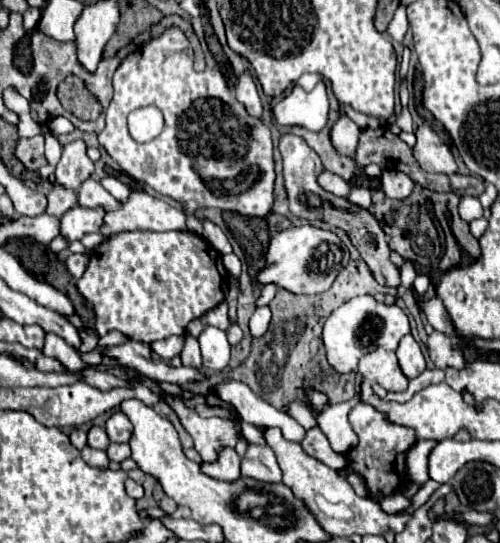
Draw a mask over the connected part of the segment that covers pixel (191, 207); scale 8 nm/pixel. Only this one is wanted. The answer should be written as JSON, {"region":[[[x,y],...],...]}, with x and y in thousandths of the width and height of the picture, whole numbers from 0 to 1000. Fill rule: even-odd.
{"region":[[[340,48],[320,66],[300,77],[276,85],[268,96],[252,103],[252,110],[236,122],[228,136],[228,180],[212,203],[212,236],[196,247],[200,269],[212,273],[220,291],[268,331],[288,335],[312,354],[352,368],[372,387],[376,424],[396,427],[388,390],[396,383],[440,383],[476,390],[484,398],[516,398],[532,401],[544,387],[548,372],[548,295],[544,295],[544,258],[540,239],[524,228],[524,221],[504,217],[488,195],[464,177],[460,162],[440,129],[388,129],[388,96],[372,70],[372,63]],[[308,192],[328,210],[328,239],[316,254],[296,265],[272,265],[252,236],[252,214],[244,199],[284,199]],[[492,317],[504,317],[504,331],[476,331]]]}

